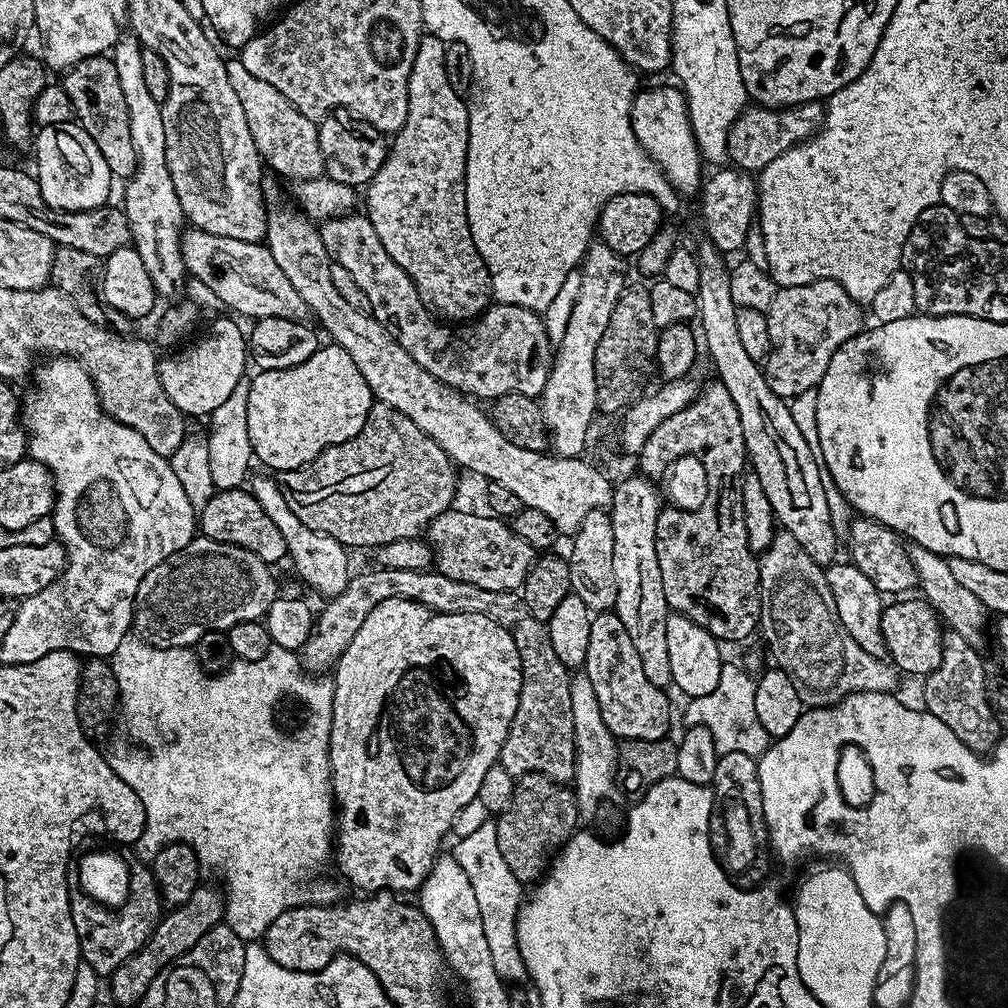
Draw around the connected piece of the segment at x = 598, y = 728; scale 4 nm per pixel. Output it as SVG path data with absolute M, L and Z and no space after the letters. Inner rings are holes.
M583 674L572 676L570 682L570 710L574 710L574 738L576 739L576 775L574 791L581 823L587 824L600 812L604 800L608 804L620 804L626 799L618 783L620 749L617 737L602 722L602 710L598 706L598 694L590 686L590 678Z

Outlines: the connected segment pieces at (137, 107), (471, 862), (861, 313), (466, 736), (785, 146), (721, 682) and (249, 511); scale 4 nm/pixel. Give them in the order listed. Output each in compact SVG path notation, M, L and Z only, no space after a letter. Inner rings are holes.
M124 34L110 52L110 59L116 63L118 70L118 82L122 82L122 94L126 97L130 138L136 151L136 172L127 181L128 189L124 192L122 207L132 230L131 247L135 248L137 256L142 258L149 271L155 295L180 296L186 281L180 249L186 221L174 190L174 178L170 178L170 166L166 162L166 126L162 126L162 104L151 96L150 89L146 87L146 77L142 74L144 51L135 34Z
M495 821L480 823L474 830L462 837L452 849L452 855L465 871L477 895L478 910L481 911L482 930L493 955L494 970L510 984L527 977L524 960L517 946L516 918L524 900L524 886L510 871L499 853Z
M819 280L780 288L766 311L772 352L763 365L774 394L791 398L820 387L837 350L865 327L865 309L838 282Z
M386 598L386 599L385 599L385 600L383 600L383 601L382 601L382 602L378 602L378 606L374 606L374 610L370 610L370 614L369 614L369 616L367 616L367 617L366 617L366 622L362 622L362 626L361 626L361 627L360 627L360 628L359 628L359 630L358 630L358 634L354 634L354 638L350 638L350 646L346 646L346 650L345 650L345 651L344 651L344 652L343 652L343 653L342 653L342 655L341 655L341 656L340 656L340 657L338 657L338 659L337 659L337 660L336 660L336 662L335 662L335 665L334 665L334 673L335 673L335 672L336 672L336 676L335 676L335 675L333 675L333 676L332 676L332 677L331 677L331 682L332 682L332 721L331 721L331 722L330 722L330 750L329 750L329 751L328 751L328 753L329 753L329 754L330 754L330 766L331 766L331 767L332 767L332 799L333 799L333 801L334 801L334 803L335 803L335 806L336 806L336 811L337 811L337 813L338 813L338 831L337 831L337 832L336 832L336 833L335 833L335 836L334 836L334 864L337 864L337 866L338 866L338 867L340 867L340 872L341 872L341 874L342 874L342 875L344 875L344 876L345 876L345 878L346 878L346 879L348 879L348 880L349 880L349 882L350 882L350 883L352 883L352 884L353 884L353 886L354 886L354 887L356 887L356 888L365 888L365 890L366 890L366 891L365 891L365 893L368 893L368 894L375 894L375 893L378 893L378 892L382 892L382 891L385 891L385 890L387 890L387 891L389 891L389 892L391 892L391 893L393 893L393 894L408 894L408 893L404 893L404 892L412 892L412 893L415 893L415 892L416 892L416 891L417 891L417 890L419 890L419 889L420 889L420 887L421 887L421 886L422 886L422 882L423 882L423 881L424 881L424 880L425 880L425 879L426 879L426 878L427 878L427 877L428 877L428 875L429 875L429 874L430 874L430 870L431 870L431 869L432 869L432 867L433 867L433 866L434 866L434 862L435 862L435 861L436 861L436 857L437 857L437 856L439 856L439 855L441 855L441 852L442 852L442 848L440 848L440 839L442 839L442 838L443 838L443 836L444 836L444 835L446 835L446 834L447 834L447 832L448 832L448 831L450 831L450 830L451 830L451 828L452 828L452 823L454 823L454 822L455 822L455 820L456 820L456 819L458 819L458 818L459 818L459 816L460 816L460 811L462 811L462 810L463 810L463 808L464 808L464 807L466 807L466 806L467 806L467 804L468 804L468 803L470 803L470 802L471 802L471 803L473 803L473 801L475 801L475 800L476 800L476 795L477 795L477 794L478 794L478 786L482 786L482 777L484 777L484 775L486 775L486 770L490 770L490 766L494 766L494 765L495 765L495 764L497 764L497 762L498 762L498 761L499 761L499 759L500 759L500 751L501 751L501 750L502 750L502 746L503 746L503 745L504 745L504 743L505 743L505 742L506 742L506 734L507 734L507 733L508 733L508 731L509 731L509 730L510 730L510 726L511 726L511 725L512 725L512 719L513 719L513 718L514 718L514 714L515 714L515 713L516 713L516 711L517 711L517 710L518 710L518 698L519 698L519 697L520 697L520 691L521 691L521 690L522 690L522 662L521 662L521 661L520 661L520 655L519 655L519 654L518 654L518 646L514 646L514 638L513 638L513 637L512 637L512 636L511 636L511 635L510 635L510 634L509 634L509 633L508 633L508 632L507 632L507 630L505 630L505 629L504 629L504 628L503 628L503 626L501 626L501 624L499 624L499 623L498 623L498 622L494 622L494 621L493 621L493 620L492 620L492 619L490 619L490 617L489 617L489 616L487 616L487 615L486 615L486 614L462 614L462 613L461 613L461 612L434 612L434 613L433 613L433 612L431 612L431 611L430 611L430 610L429 610L429 609L428 609L428 608L427 608L427 607L426 607L426 606L422 606L422 605L421 605L421 604L419 604L419 603L418 603L418 602L414 602L414 601L413 601L413 600L403 600L403 599L402 599L402 598Z
M820 102L795 104L793 108L745 107L728 139L728 160L741 172L759 174L774 158L786 154L795 144L803 144L824 125L825 105Z
M725 663L722 674L718 678L718 686L705 696L693 696L687 701L688 709L684 716L689 725L704 724L714 738L714 746L721 756L726 754L750 754L760 757L770 743L766 726L758 722L758 710L754 710L754 694L756 680L749 669L739 663ZM737 664L737 665L736 665Z
M244 488L217 490L210 498L210 502L206 502L206 506L198 509L198 532L206 538L214 538L218 542L242 546L246 550L256 552L273 566L279 565L279 560L283 561L288 554L282 530L278 530L278 526L270 522L266 510L258 506L258 498L254 498L251 491Z

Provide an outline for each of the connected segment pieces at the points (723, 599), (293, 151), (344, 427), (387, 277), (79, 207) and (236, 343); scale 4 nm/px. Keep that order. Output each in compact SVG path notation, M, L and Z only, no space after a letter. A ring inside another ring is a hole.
M719 378L713 379L713 384L708 384L705 388L703 385L696 397L685 408L678 410L678 414L670 414L670 418L666 418L666 422L662 422L662 426L658 426L654 430L654 434L650 434L650 438L646 438L646 442L638 453L641 468L639 468L639 471L648 478L663 477L668 469L672 467L673 462L683 456L696 456L702 462L702 466L706 466L708 493L706 498L699 501L691 510L675 506L664 506L660 509L658 522L656 523L656 549L658 550L658 570L662 570L662 590L666 594L671 611L682 612L684 615L689 616L691 620L698 622L709 634L715 636L717 640L721 642L744 640L752 631L755 633L760 626L760 561L757 553L752 552L747 542L746 522L744 521L742 506L742 486L746 473L742 418L738 418L738 406L734 406L734 398L730 398L730 390L726 390L726 386Z
M238 58L227 61L230 74L230 86L234 86L234 94L238 94L238 102L242 102L242 110L246 114L246 122L250 126L250 134L254 138L254 146L259 150L263 161L272 166L280 176L291 182L301 180L317 180L325 175L322 146L318 146L317 121L306 118L286 98L286 94L278 94L270 82L262 82L262 78L254 78L246 66Z
M317 350L315 354L306 358L306 362L302 362L297 368L287 368L286 370L274 370L270 374L260 374L260 377L250 383L250 394L248 395L248 429L250 430L250 442L254 449L254 456L257 461L261 460L268 469L273 473L279 474L289 472L295 468L301 468L304 464L310 464L314 458L318 458L318 454L322 454L322 450L326 450L330 446L340 444L344 440L354 438L354 434L358 434L358 430L362 430L362 426L366 422L366 414L374 403L374 397L366 386L366 378L360 376L358 366L354 366L354 362L350 358L350 354L339 350L331 350L332 352L324 352L325 350Z
M356 215L323 221L319 225L322 242L333 261L343 266L354 277L354 282L358 282L366 298L370 298L371 316L382 322L394 342L398 342L422 370L477 401L491 402L502 394L526 394L533 398L544 395L554 354L541 313L496 302L471 322L441 322L422 302L406 270L386 254L386 246L382 246L382 238L378 238L367 215Z
M69 122L60 125L46 125L35 133L34 145L36 144L36 168L34 175L40 189L42 198L51 208L57 208L63 212L81 212L82 210L94 210L103 208L109 203L108 195L112 192L114 177L110 166L106 166L106 158L94 146L94 138L86 134L86 130L79 122Z
M225 317L216 319L205 336L192 346L183 347L180 350L182 352L173 351L158 362L159 381L162 382L166 396L187 417L210 416L230 398L230 393L238 386L238 382L245 379L244 372L250 360L247 335L238 326L237 319Z

